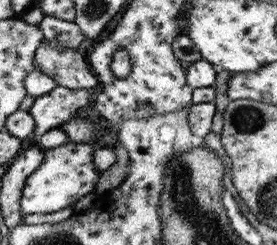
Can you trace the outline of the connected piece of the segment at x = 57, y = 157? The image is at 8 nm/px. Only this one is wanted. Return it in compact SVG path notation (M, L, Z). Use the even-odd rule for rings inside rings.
M69 141L45 150L45 161L25 182L21 199L22 212L49 214L66 209L66 206L76 203L88 193L96 193L98 181L101 181L102 175L102 171L94 163L94 151L97 146L97 143Z

